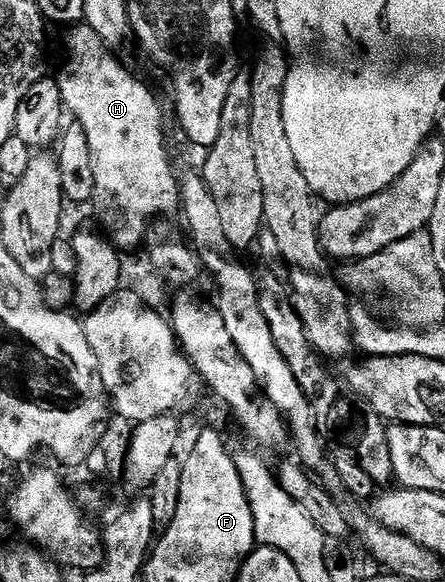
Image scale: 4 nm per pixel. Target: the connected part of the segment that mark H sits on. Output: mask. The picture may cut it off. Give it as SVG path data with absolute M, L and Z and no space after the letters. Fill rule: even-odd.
M82 22L68 30L65 68L57 81L64 107L79 114L78 125L89 136L98 225L120 251L140 249L155 217L176 213L181 206L180 179L177 174L175 178L163 139L163 110L154 92L111 55L112 49L93 28Z

